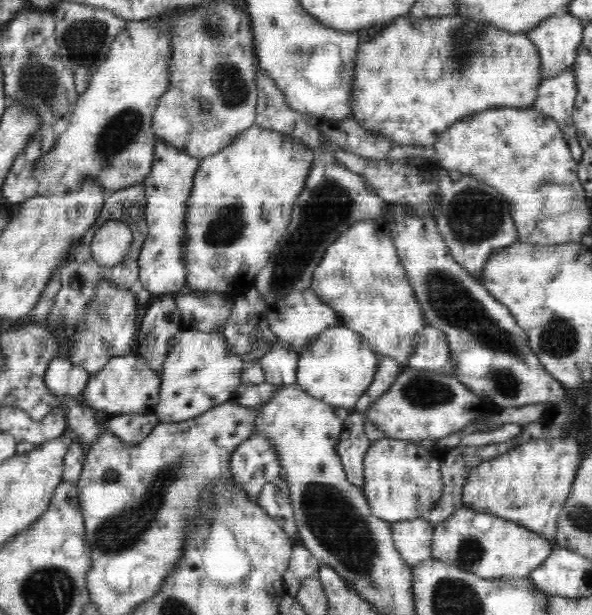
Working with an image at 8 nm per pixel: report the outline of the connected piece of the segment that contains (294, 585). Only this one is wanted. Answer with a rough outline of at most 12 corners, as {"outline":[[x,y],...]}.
{"outline":[[303,545],[293,547],[284,576],[289,596],[307,577],[315,577],[319,560]]}

